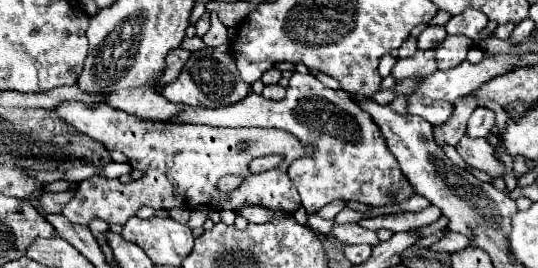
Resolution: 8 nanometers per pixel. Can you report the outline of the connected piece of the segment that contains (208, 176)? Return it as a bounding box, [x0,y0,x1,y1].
[56,100,310,226]

